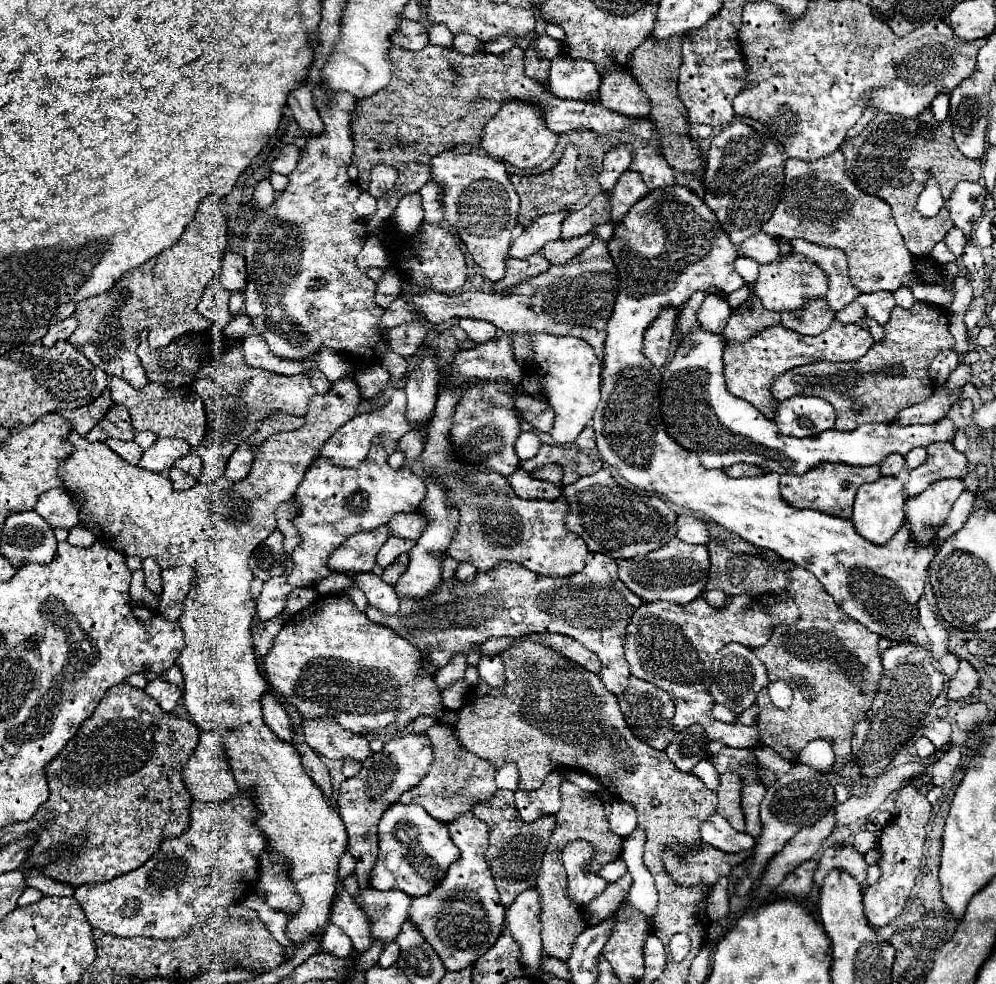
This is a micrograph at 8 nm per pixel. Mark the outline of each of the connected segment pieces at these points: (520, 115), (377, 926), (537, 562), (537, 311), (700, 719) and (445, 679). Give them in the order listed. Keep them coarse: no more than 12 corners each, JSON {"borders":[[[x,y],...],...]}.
{"borders":[[[504,103],[486,123],[482,149],[522,169],[556,145],[540,111]],[[358,889],[372,943],[392,943],[408,919],[402,891]],[[460,387],[438,391],[420,463],[460,511],[448,555],[488,573],[502,561],[580,573],[568,503],[522,501],[506,477],[456,463]],[[606,241],[510,293],[424,291],[430,323],[578,337],[604,365],[618,295]],[[790,599],[644,603],[626,627],[634,677],[672,695],[674,731],[760,745],[756,725],[714,721],[712,659],[794,623]],[[466,655],[452,657],[434,675],[438,691],[464,679]]]}

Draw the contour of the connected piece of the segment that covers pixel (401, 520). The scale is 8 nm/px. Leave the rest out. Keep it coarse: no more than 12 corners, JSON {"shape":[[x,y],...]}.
{"shape":[[400,513],[388,523],[392,533],[416,539],[422,533],[420,513]]}

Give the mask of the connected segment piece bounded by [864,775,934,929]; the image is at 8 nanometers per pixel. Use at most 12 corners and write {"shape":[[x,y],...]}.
{"shape":[[930,775],[894,797],[882,829],[882,877],[864,891],[872,927],[896,919],[920,871]]}

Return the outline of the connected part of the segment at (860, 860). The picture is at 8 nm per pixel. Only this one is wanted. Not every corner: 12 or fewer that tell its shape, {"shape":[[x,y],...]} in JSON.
{"shape":[[852,845],[824,851],[814,883],[822,887],[828,871],[848,871],[866,889],[864,857]]}

